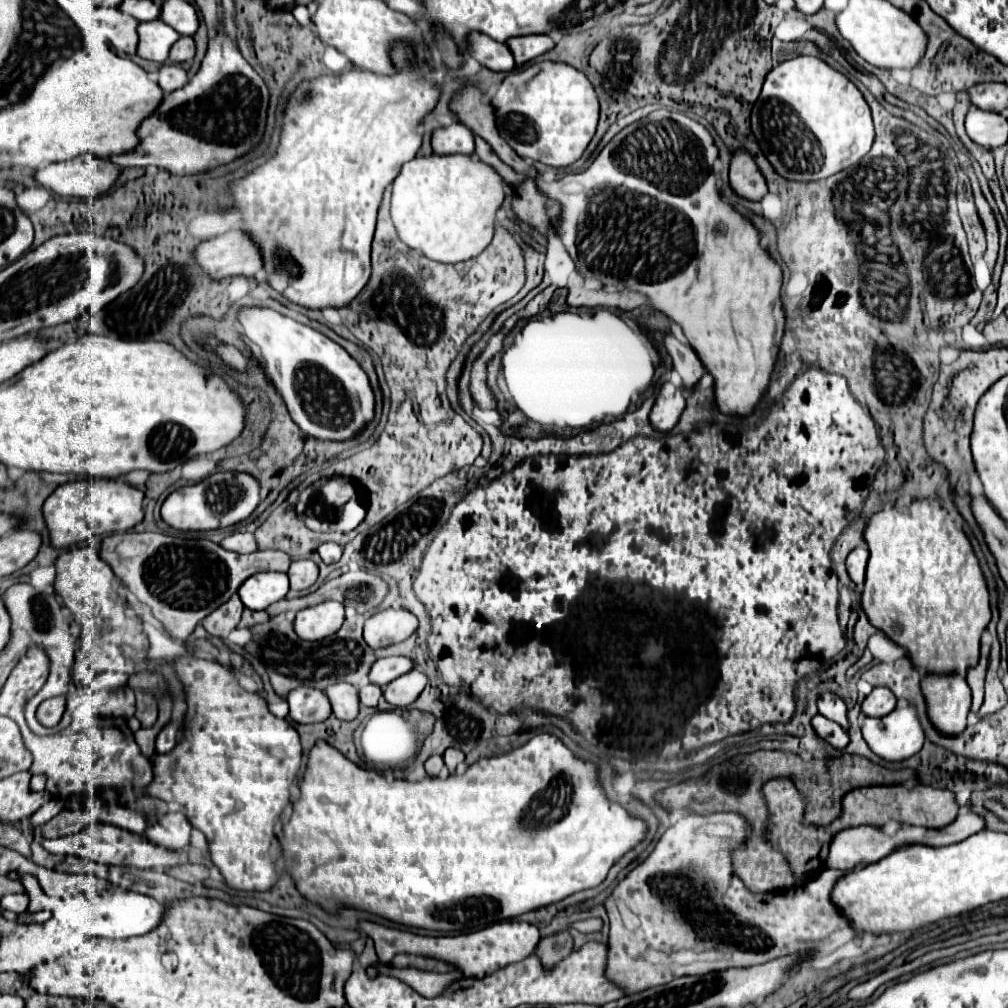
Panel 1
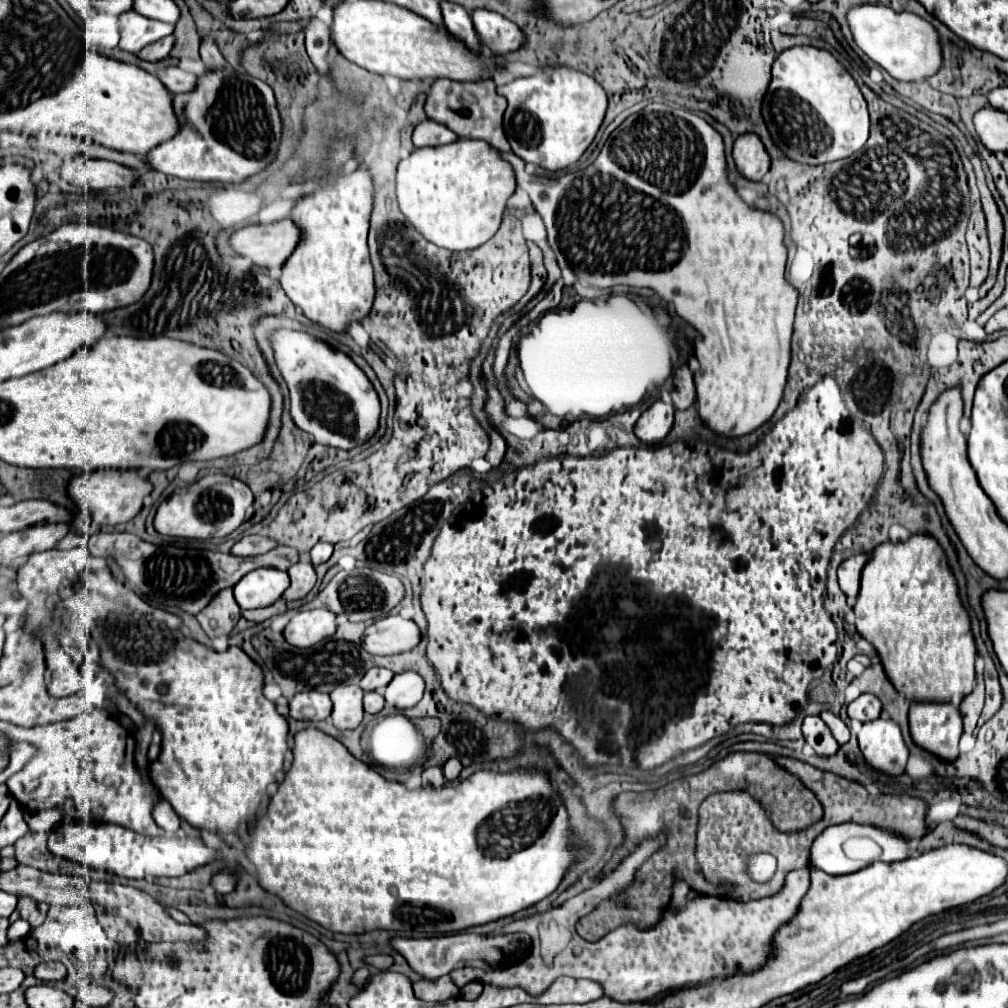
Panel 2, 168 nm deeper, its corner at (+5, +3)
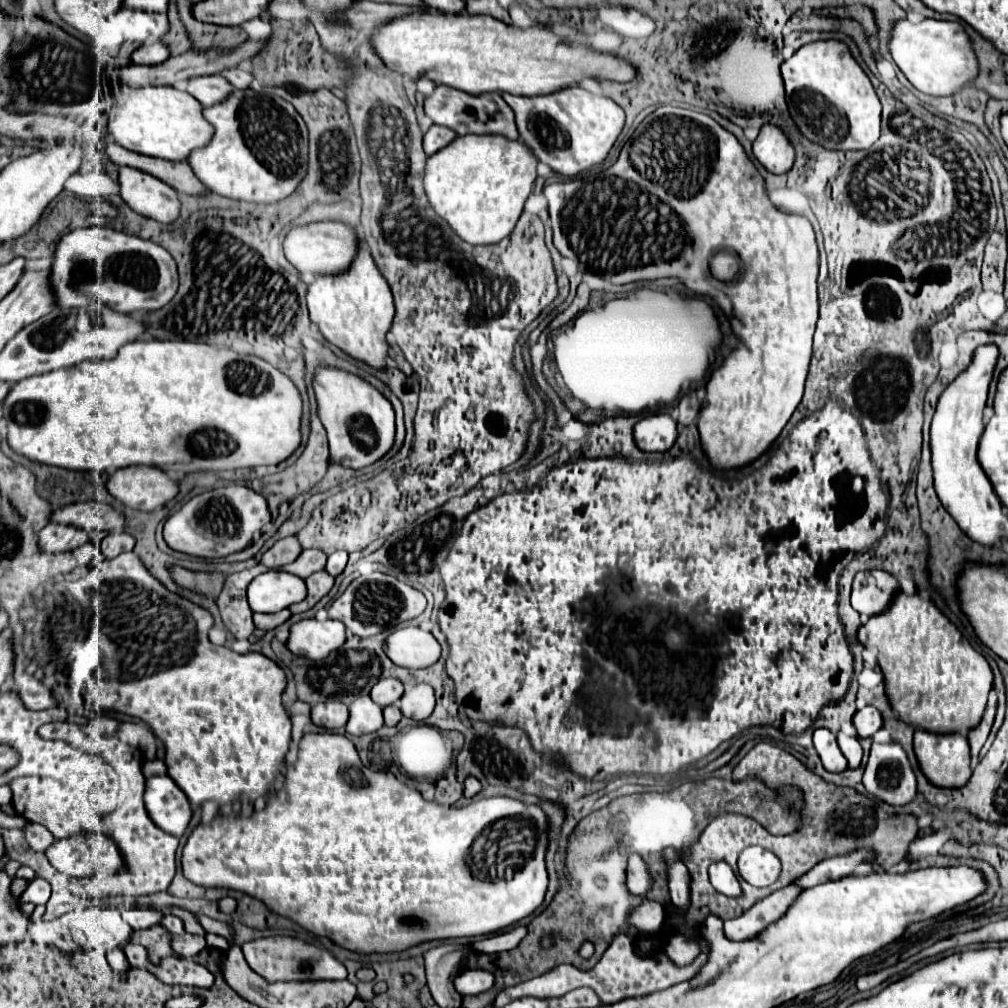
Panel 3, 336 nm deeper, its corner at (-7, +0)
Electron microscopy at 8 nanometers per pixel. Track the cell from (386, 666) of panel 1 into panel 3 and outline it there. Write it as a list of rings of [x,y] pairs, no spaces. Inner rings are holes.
[[[383,678],[371,690],[371,698],[381,708],[387,704],[395,704],[401,696],[403,696],[403,684],[397,678]]]

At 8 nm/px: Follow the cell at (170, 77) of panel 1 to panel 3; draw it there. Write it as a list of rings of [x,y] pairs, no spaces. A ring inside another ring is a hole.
[[[213,74],[213,76],[197,76],[189,80],[185,90],[193,98],[197,98],[203,106],[211,106],[217,104],[219,100],[225,100],[227,92],[231,92],[233,86],[227,80],[223,80],[223,76]]]

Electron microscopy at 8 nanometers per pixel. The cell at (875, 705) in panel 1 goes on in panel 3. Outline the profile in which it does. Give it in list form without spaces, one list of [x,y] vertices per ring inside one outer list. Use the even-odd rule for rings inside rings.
[[[865,706],[853,716],[853,724],[859,738],[871,738],[883,726],[883,718],[875,706]]]

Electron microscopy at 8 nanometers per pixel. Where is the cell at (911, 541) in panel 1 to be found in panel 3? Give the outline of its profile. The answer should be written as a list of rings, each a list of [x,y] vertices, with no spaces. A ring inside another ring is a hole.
[[[895,592],[887,610],[859,628],[859,642],[877,650],[891,706],[907,724],[931,732],[967,734],[981,722],[993,686],[991,666],[933,600],[923,600],[919,592]]]

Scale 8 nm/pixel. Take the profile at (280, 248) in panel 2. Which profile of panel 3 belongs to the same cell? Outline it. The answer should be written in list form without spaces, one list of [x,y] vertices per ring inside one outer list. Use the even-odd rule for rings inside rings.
[[[313,222],[305,226],[293,226],[283,240],[285,258],[301,274],[327,274],[343,272],[355,256],[355,230],[343,222]]]

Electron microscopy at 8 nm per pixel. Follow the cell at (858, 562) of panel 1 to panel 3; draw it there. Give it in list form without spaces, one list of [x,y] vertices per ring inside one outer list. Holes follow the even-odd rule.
[[[865,570],[855,574],[851,606],[861,614],[863,624],[867,618],[875,616],[887,600],[891,600],[891,592],[895,592],[895,588],[899,588],[897,580],[885,570]]]

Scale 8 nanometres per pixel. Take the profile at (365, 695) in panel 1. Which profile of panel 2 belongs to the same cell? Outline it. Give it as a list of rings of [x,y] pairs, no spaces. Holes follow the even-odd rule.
[[[365,693],[363,697],[363,705],[365,705],[365,711],[367,713],[379,713],[383,707],[385,707],[385,699],[379,695],[379,693]]]

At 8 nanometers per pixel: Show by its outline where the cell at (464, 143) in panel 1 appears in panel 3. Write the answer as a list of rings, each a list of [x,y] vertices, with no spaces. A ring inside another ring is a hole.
[[[433,124],[425,136],[423,136],[423,148],[425,148],[425,154],[431,156],[435,154],[437,150],[445,148],[447,144],[451,144],[451,140],[455,140],[457,134],[451,130],[451,128],[445,128],[445,126],[437,126]]]

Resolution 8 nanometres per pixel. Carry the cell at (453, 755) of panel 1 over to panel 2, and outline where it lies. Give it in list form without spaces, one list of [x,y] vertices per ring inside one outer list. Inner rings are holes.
[[[452,757],[451,759],[448,759],[445,762],[445,765],[443,766],[445,779],[447,781],[456,779],[459,776],[462,769],[463,765],[461,761],[457,759],[457,757]]]

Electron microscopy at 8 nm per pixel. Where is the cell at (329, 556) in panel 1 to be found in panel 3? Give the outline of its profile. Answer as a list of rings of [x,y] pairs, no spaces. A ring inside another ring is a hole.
[[[337,550],[337,552],[329,554],[327,564],[325,564],[325,570],[327,570],[331,576],[337,576],[337,574],[341,574],[341,572],[343,572],[345,564],[347,564],[347,552]]]

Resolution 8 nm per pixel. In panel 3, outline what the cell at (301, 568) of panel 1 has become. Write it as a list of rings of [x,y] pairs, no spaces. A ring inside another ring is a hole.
[[[319,570],[319,572],[315,572],[315,574],[311,574],[311,576],[305,580],[305,584],[307,584],[307,596],[305,596],[305,600],[289,606],[289,610],[291,610],[293,614],[299,614],[299,612],[305,612],[305,610],[313,608],[313,606],[331,590],[331,586],[333,586],[333,576],[331,576],[329,572],[325,572],[325,570]]]

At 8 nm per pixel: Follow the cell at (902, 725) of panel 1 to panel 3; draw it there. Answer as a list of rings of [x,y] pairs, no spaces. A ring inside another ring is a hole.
[[[899,742],[871,746],[863,774],[865,788],[887,804],[907,804],[917,792],[917,778]]]

